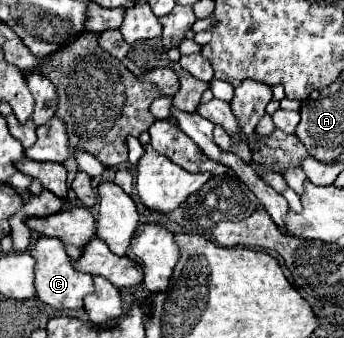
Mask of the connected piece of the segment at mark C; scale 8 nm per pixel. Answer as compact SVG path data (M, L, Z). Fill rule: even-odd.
M39 237L35 247L29 251L35 263L35 291L37 297L55 309L79 309L83 307L83 297L93 291L93 277L73 269L73 261L65 253L65 247L55 237Z

